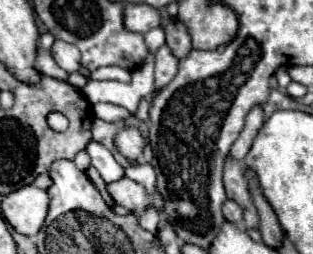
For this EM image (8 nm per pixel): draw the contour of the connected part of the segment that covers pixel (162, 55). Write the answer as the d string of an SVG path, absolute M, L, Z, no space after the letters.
M164 45L156 53L156 67L154 67L154 93L166 87L178 73L178 59L170 53L170 49Z

